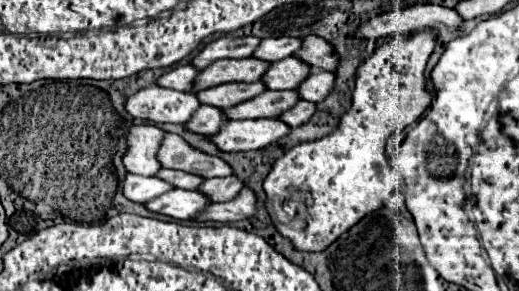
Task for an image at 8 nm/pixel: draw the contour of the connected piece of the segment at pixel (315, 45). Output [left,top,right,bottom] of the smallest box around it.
[294,36,338,72]

